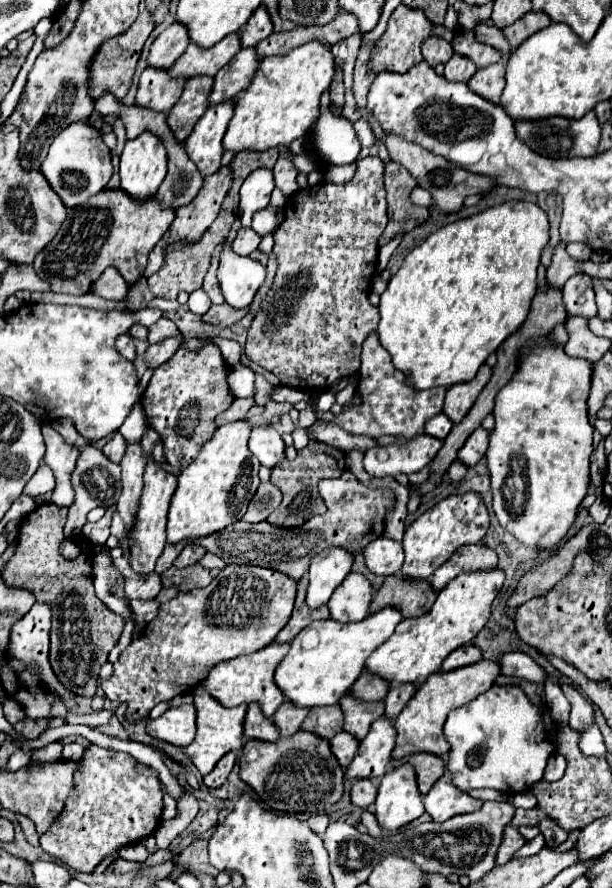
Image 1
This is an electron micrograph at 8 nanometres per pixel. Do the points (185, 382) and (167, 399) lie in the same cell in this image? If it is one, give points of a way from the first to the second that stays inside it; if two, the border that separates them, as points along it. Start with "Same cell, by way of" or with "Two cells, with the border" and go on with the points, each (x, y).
Same cell, by way of (170, 397)

